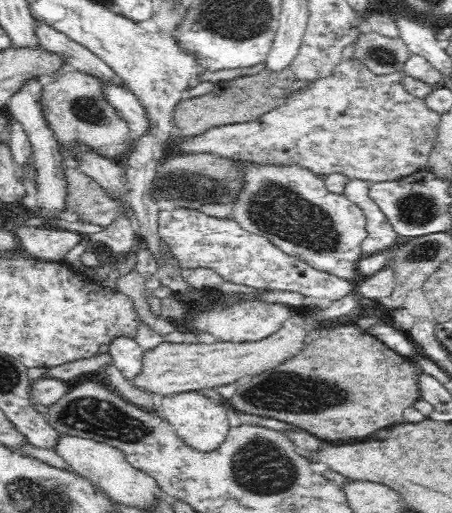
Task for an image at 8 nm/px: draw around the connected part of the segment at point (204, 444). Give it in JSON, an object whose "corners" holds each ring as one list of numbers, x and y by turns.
{"corners":[[199,390,164,396,160,405,164,419,176,431,176,435,183,439,187,446,194,447,198,451,213,451,225,441,231,428,227,418,228,410,230,410,228,406,215,404]]}

